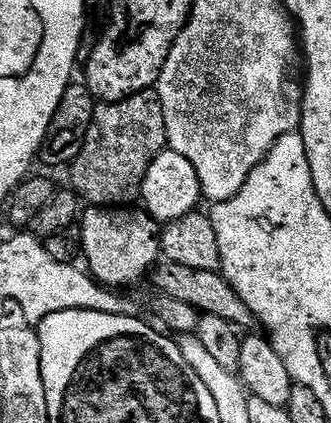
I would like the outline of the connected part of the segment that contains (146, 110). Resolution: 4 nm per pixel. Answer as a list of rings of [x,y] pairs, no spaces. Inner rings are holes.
[[[158,92],[135,93],[132,97],[126,97],[124,101],[104,101],[96,104],[85,147],[69,167],[70,188],[91,207],[134,206],[143,196],[143,184],[145,174],[149,172],[149,163],[153,163],[153,159],[157,159],[157,155],[166,148],[168,144],[165,115]]]

